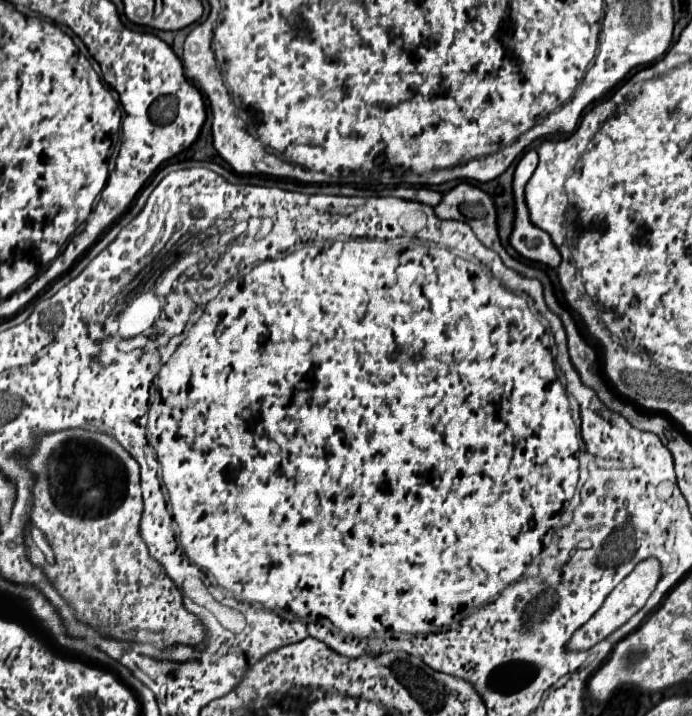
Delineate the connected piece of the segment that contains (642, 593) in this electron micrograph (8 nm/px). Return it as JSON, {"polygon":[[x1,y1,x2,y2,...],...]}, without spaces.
{"polygon":[[649,558,649,560,643,560,641,564,637,564,637,568,623,580,619,582,619,586,607,596,607,600,603,602,603,606,597,610,597,614,585,624,581,626,573,638,569,640,569,648,571,650,583,650,583,648,591,648,595,646,597,642,601,642,603,638,607,638,613,630,617,630,619,626,623,626,635,612,639,612,643,608,643,604,647,602,647,598,651,596,653,588,657,586,657,580,661,576,661,570,659,570,659,562]]}

